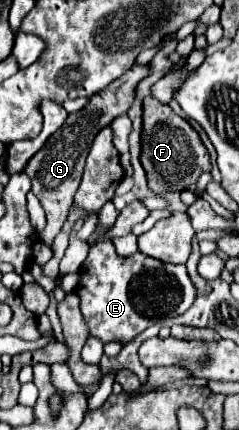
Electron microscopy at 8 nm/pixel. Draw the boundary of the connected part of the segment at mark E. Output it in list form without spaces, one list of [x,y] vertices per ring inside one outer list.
[[[100,240],[90,246],[80,274],[74,292],[80,298],[80,310],[90,326],[90,336],[100,338],[102,342],[116,340],[126,346],[148,326],[184,314],[196,300],[196,286],[192,284],[186,266],[166,264],[140,252],[132,258],[120,258],[110,240]]]

